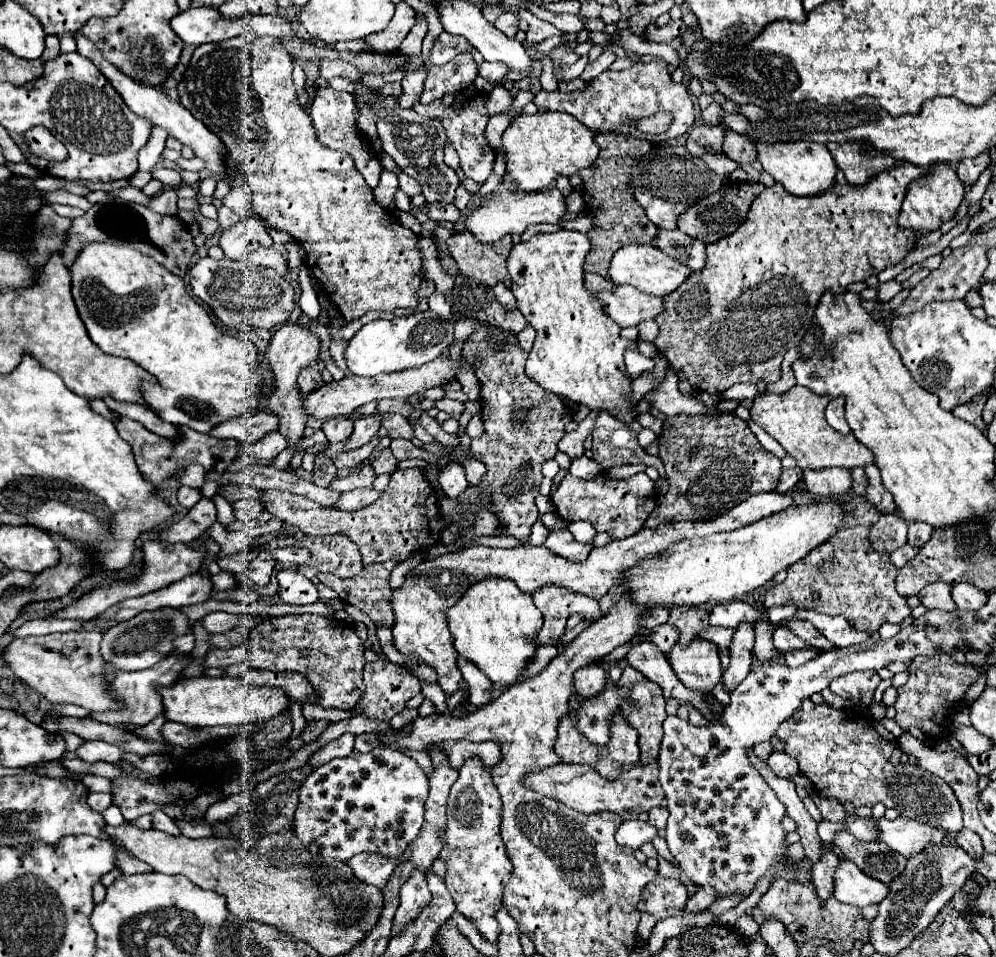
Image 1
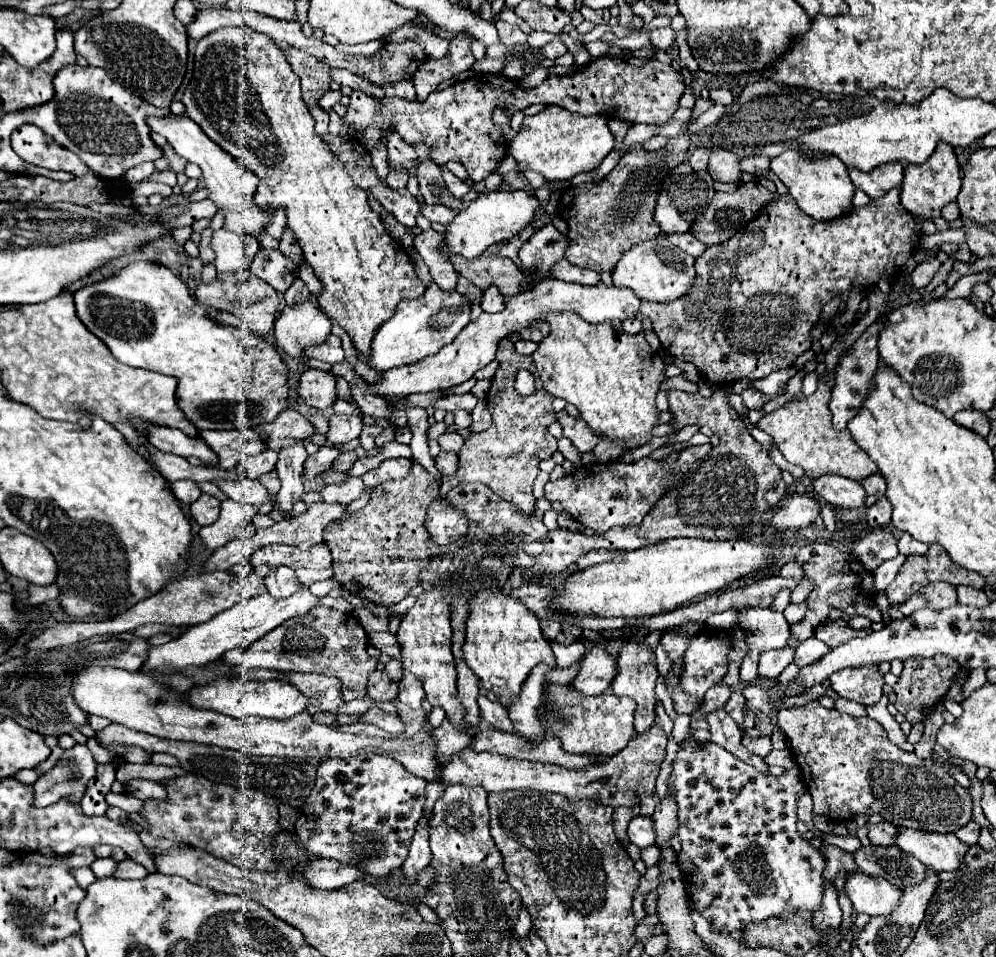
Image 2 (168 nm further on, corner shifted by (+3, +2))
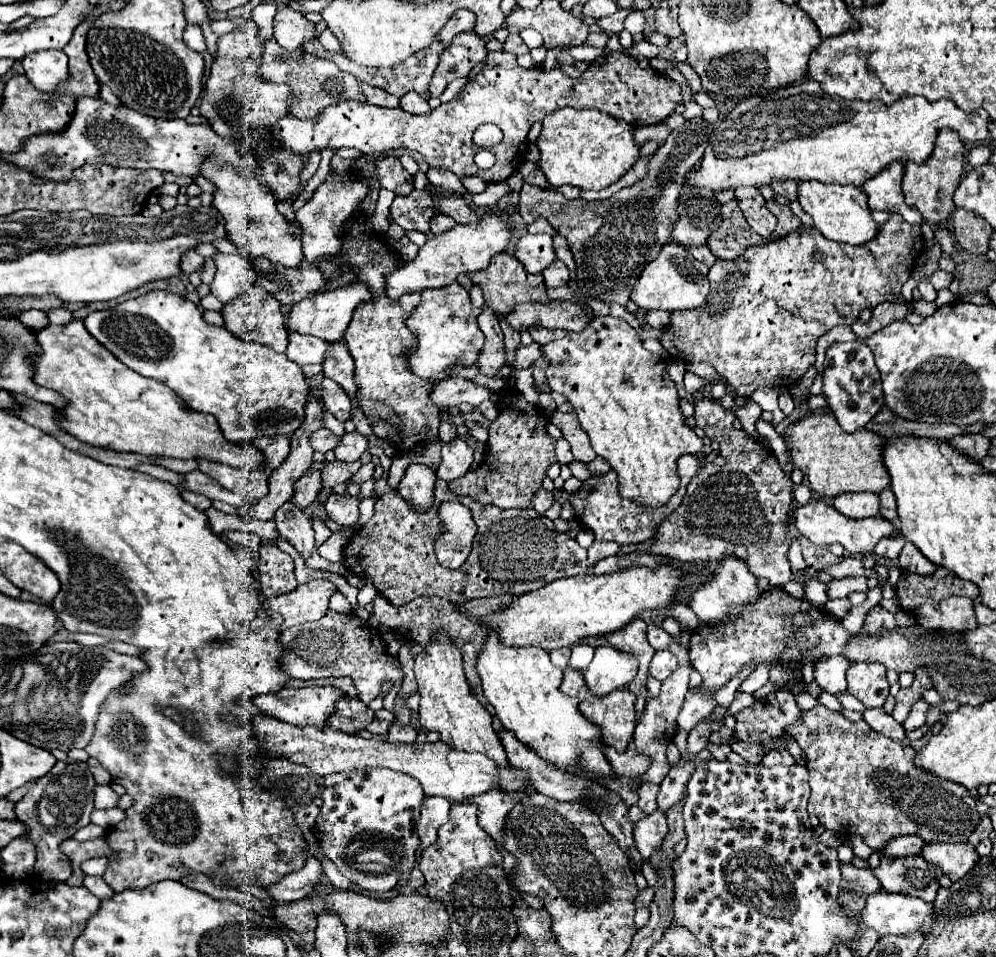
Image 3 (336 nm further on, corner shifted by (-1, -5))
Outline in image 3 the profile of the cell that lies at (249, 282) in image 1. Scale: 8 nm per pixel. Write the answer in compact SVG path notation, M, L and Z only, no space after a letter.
M252 286L248 294L244 294L244 298L238 298L236 302L232 302L232 306L224 306L222 316L224 316L224 326L242 340L264 344L276 352L284 352L288 346L288 330L284 314L280 310L280 302L264 288Z

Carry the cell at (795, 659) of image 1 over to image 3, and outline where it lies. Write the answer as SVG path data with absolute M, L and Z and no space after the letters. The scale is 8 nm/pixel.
M844 656L836 658L822 658L820 662L814 664L814 678L818 686L830 694L842 694L846 692L846 670L850 662Z

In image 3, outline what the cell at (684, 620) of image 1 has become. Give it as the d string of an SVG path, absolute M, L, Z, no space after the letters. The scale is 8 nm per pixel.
M660 650L654 654L652 658L652 666L650 666L650 674L656 678L656 680L666 680L678 666L678 660L672 652L668 650Z

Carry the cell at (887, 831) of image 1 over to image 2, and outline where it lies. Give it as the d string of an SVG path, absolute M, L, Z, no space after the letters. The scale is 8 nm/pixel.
M900 827L896 835L896 847L904 853L914 855L924 865L940 871L954 871L960 857L968 851L968 845L962 843L954 833L930 833L920 829Z

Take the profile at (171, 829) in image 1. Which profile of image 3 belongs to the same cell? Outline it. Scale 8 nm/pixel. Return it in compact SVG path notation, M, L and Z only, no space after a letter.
M96 786L94 788L94 806L96 808L114 808L118 798L120 796L110 786Z

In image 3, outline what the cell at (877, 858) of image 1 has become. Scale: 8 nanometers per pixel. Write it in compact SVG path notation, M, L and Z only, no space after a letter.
M884 854L880 866L872 872L886 892L916 896L926 902L936 900L936 892L940 888L938 880L942 876L942 870L926 862L922 856L890 858Z

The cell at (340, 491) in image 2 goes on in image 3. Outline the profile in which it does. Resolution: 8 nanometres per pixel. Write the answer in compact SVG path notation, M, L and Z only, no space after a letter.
M330 494L326 500L328 518L340 526L354 526L360 512L358 512L360 498L350 494Z

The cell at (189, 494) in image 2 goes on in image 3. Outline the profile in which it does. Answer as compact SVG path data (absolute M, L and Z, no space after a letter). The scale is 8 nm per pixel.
M182 490L182 498L184 498L188 504L192 504L196 510L200 510L200 512L208 510L208 508L210 508L210 504L212 504L208 498L198 496L198 494L192 494L192 492L188 492L188 490Z

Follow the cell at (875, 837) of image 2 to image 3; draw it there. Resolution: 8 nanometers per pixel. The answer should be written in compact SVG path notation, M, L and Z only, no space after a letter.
M904 836L904 838L892 838L892 842L888 842L888 848L884 848L884 854L888 856L920 856L922 848L926 844L916 838L916 836Z

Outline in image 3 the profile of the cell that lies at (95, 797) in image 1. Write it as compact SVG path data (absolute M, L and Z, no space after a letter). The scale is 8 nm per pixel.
M88 824L88 826L84 826L82 830L78 830L72 838L74 838L74 840L78 840L78 842L84 842L84 840L92 840L92 838L102 838L104 834L106 834L106 830L104 830L104 828L94 826L94 824Z

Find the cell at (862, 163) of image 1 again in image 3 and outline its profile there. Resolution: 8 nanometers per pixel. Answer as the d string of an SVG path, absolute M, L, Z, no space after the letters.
M892 162L876 176L872 176L868 182L864 182L862 190L868 194L868 204L872 210L884 210L890 214L894 210L910 224L920 224L922 222L920 212L904 202L904 194L900 188L902 176L904 176L904 164Z

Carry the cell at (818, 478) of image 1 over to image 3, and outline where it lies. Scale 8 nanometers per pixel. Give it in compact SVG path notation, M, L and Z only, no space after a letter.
M840 494L832 500L834 508L848 518L868 518L880 514L880 498L878 494Z

